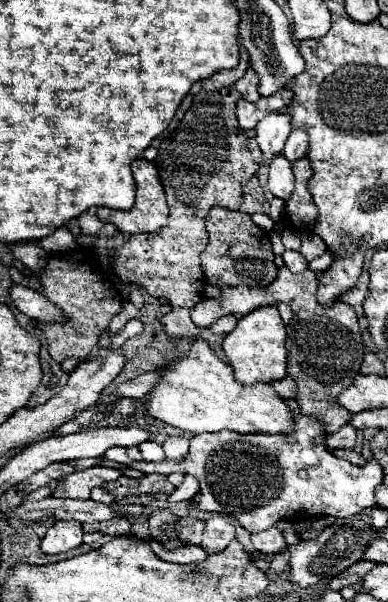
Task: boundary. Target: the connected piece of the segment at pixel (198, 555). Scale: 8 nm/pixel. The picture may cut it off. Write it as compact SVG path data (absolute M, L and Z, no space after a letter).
M156 539L150 541L154 553L164 559L164 561L174 561L174 563L198 563L206 557L204 549L200 545L182 545L182 547L176 547L176 549L168 549L168 547L162 547L162 543L158 543Z

